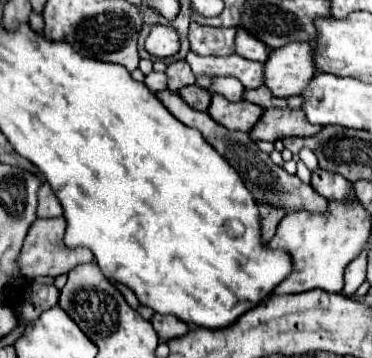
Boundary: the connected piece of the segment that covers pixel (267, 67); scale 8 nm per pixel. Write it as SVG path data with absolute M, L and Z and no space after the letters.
M288 43L272 49L264 63L264 85L276 97L298 95L314 75L308 43Z

